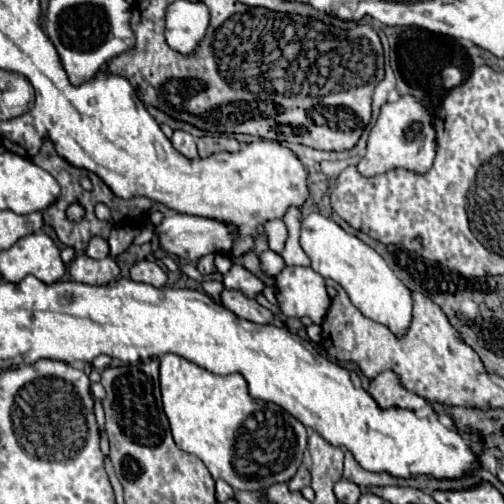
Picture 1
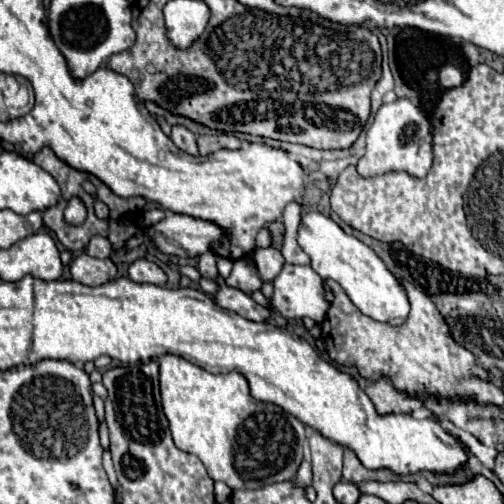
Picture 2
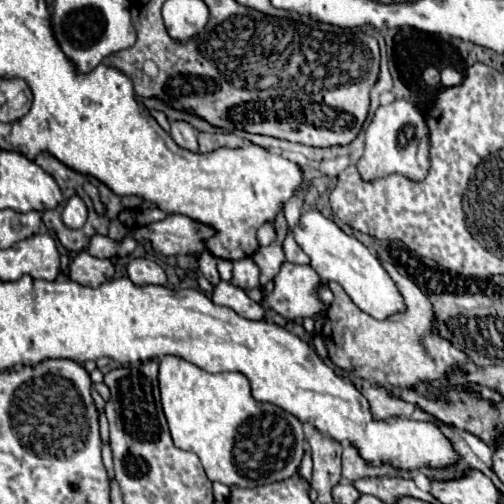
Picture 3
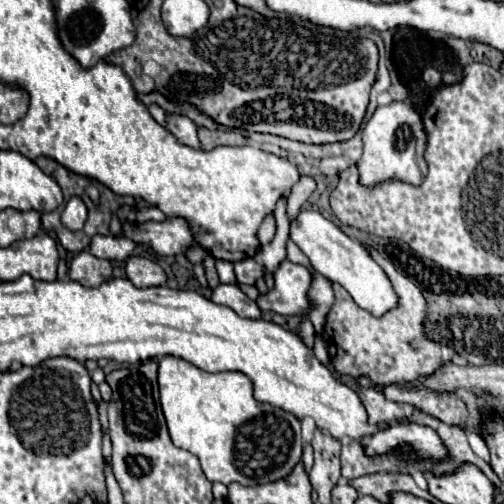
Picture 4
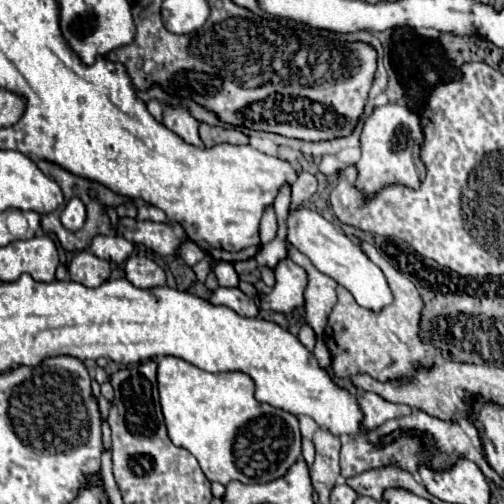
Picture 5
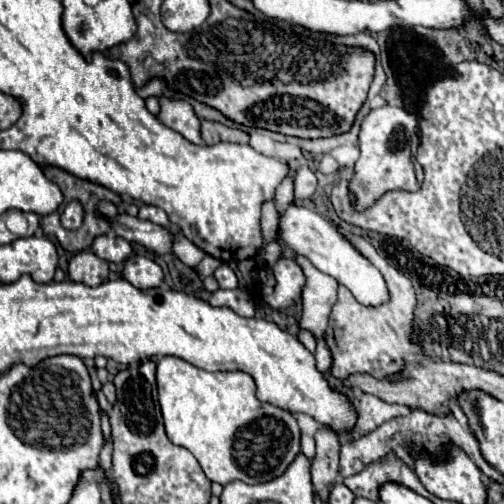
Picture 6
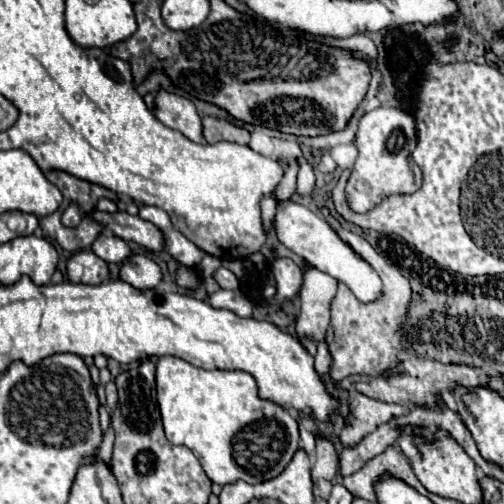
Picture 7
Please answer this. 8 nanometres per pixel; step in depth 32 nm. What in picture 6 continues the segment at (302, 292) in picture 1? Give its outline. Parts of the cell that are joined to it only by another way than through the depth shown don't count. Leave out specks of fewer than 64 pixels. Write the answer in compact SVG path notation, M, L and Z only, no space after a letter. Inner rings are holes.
M280 258L274 264L272 272L276 276L274 292L270 296L266 296L266 298L262 296L260 302L264 306L270 306L272 310L284 310L284 308L290 308L296 302L300 302L300 292L304 288L302 268L290 258Z

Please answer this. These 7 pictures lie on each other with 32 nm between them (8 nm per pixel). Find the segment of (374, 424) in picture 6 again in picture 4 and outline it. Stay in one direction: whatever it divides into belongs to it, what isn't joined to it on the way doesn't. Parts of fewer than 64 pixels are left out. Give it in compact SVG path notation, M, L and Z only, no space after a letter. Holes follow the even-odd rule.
M360 388L360 398L366 404L370 424L402 420L402 418L410 418L414 414L414 408L410 404L400 404L400 402L388 400L380 390L374 390L374 388Z

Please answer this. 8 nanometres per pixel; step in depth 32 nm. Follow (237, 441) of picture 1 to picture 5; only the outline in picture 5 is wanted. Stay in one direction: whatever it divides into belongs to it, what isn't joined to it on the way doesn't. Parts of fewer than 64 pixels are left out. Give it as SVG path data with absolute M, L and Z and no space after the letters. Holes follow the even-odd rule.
M164 356L158 362L158 392L170 440L196 456L210 482L272 482L302 456L298 418L254 398L254 382L244 372L210 374L194 364Z

